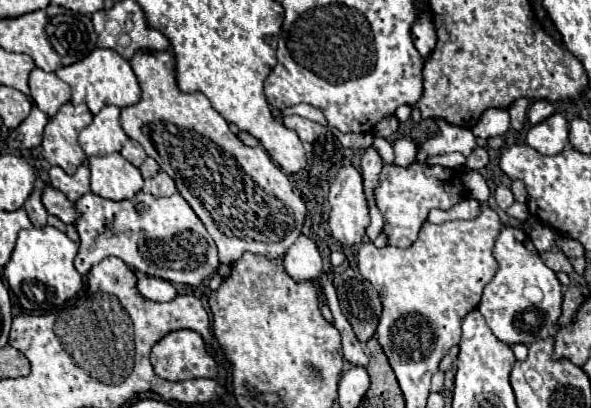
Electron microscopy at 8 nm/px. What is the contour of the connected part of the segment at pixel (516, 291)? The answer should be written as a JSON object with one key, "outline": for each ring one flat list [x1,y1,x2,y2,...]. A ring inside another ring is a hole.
{"outline":[[503,226,499,238,495,240,493,256,499,262,499,272,483,288,483,298,479,302,479,312,483,314,491,332,507,346,529,346,531,342,555,336,561,316,563,286,555,272,541,262,539,252,527,232,513,226],[529,310,535,314,525,314]]}

